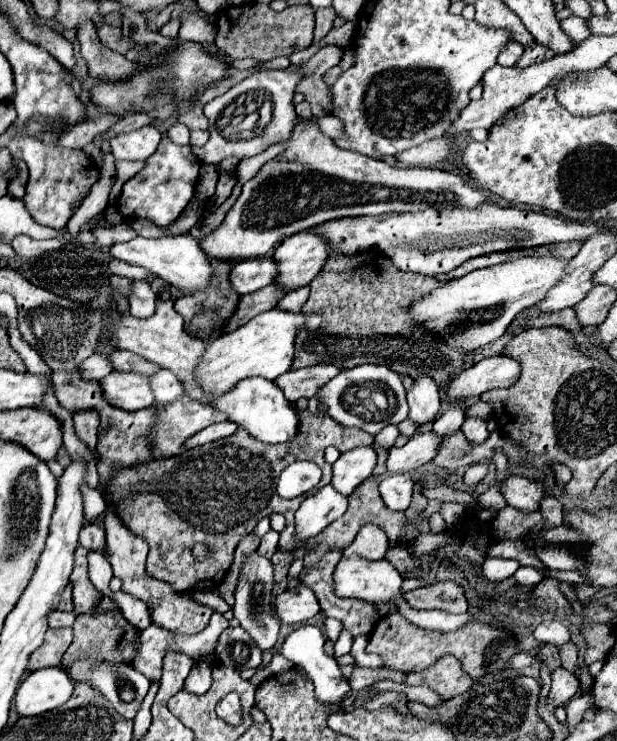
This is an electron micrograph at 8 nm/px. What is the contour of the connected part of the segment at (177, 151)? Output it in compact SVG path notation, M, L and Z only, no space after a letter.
M167 138L167 144L165 142L159 144L157 152L145 162L143 170L139 170L131 180L125 182L119 198L121 214L129 220L147 218L157 226L169 226L191 202L195 194L199 168L201 168L201 162L193 154L191 146L179 146Z

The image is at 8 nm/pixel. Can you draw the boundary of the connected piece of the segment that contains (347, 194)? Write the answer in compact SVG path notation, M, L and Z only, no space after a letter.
M315 118L299 122L287 142L283 142L283 150L269 162L261 166L261 170L243 184L241 196L227 212L223 224L211 232L203 242L201 248L217 258L223 260L241 260L241 258L257 258L267 256L291 234L307 230L311 226L323 224L327 220L345 218L345 216L369 216L369 214L385 214L385 212L419 212L427 208L443 210L443 208L475 208L477 204L491 202L489 194L479 188L471 188L461 176L439 170L439 168L395 168L385 164L383 160L363 156L353 150L341 150L335 142L319 130Z

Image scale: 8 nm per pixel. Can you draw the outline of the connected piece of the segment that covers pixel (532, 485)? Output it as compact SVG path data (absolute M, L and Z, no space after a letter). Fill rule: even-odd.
M509 476L501 482L501 494L507 506L521 510L523 514L539 510L539 502L547 496L543 480L533 480L525 476Z

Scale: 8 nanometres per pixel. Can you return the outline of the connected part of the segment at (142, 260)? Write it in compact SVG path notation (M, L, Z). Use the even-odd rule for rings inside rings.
M181 234L175 238L169 238L169 236L165 236L165 238L141 238L141 236L137 236L135 240L129 240L125 244L113 244L109 252L115 260L143 266L143 268L155 272L165 282L183 290L185 294L207 288L211 274L213 274L207 256L199 248L199 242L195 238L191 238L189 234Z

